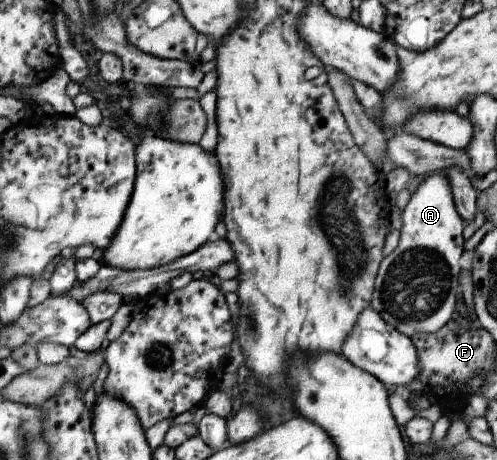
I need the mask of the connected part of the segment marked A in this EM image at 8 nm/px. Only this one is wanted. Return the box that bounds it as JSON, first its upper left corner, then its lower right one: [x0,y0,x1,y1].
[371,172,465,337]

